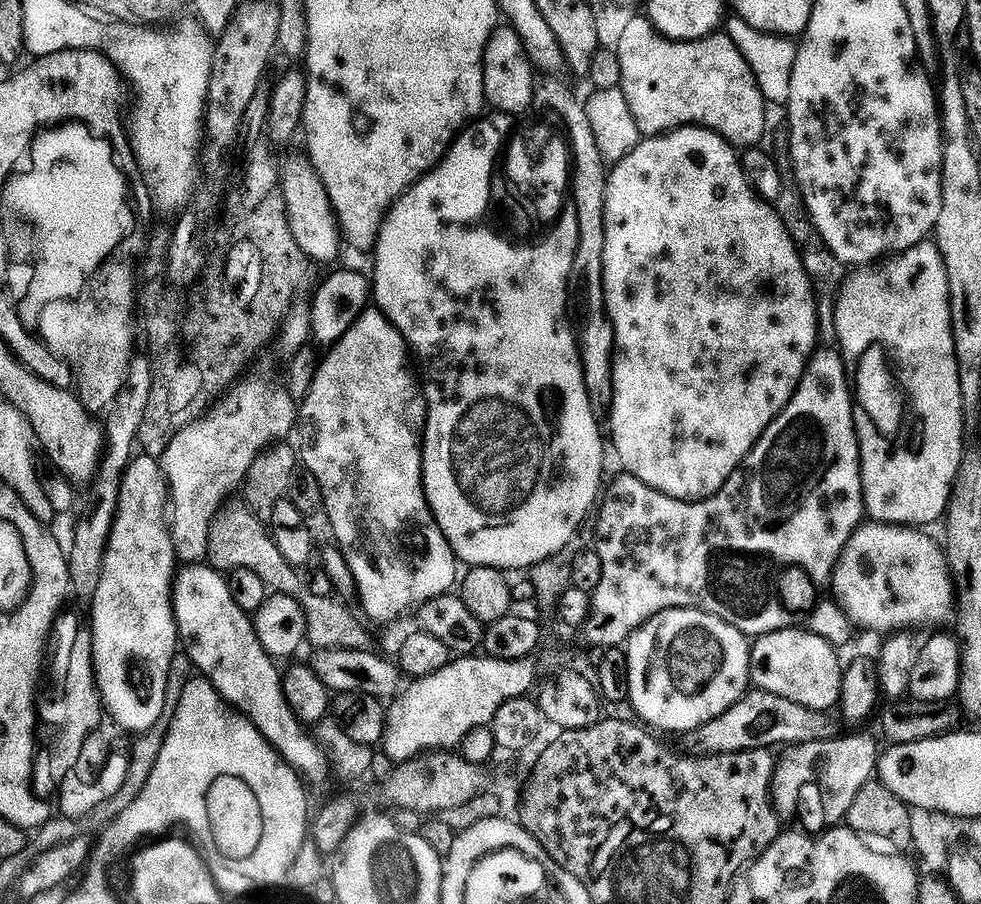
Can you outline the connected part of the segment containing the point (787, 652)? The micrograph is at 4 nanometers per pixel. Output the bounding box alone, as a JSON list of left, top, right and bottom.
[754,634,844,714]

